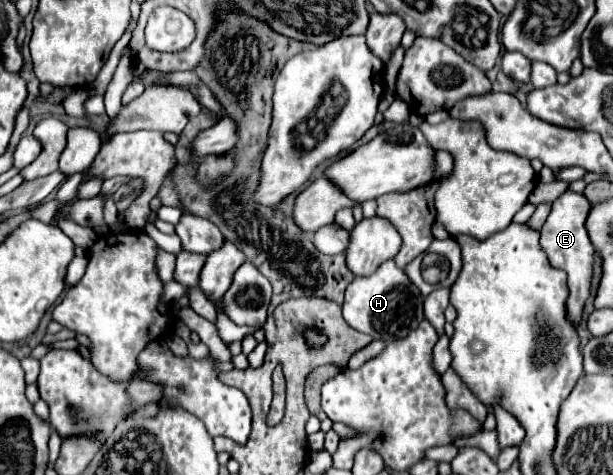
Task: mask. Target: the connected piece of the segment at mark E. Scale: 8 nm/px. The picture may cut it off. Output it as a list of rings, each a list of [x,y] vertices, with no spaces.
[[[565,191],[557,201],[553,201],[551,213],[549,213],[545,225],[541,227],[541,241],[539,241],[541,249],[547,253],[549,265],[555,267],[555,269],[563,269],[567,273],[569,297],[567,297],[567,303],[565,303],[565,313],[569,317],[569,321],[573,323],[573,327],[579,327],[583,305],[589,297],[591,279],[593,279],[595,247],[589,241],[589,235],[587,235],[587,229],[585,229],[585,219],[589,215],[589,209],[591,209],[591,205],[585,199],[585,195]]]

